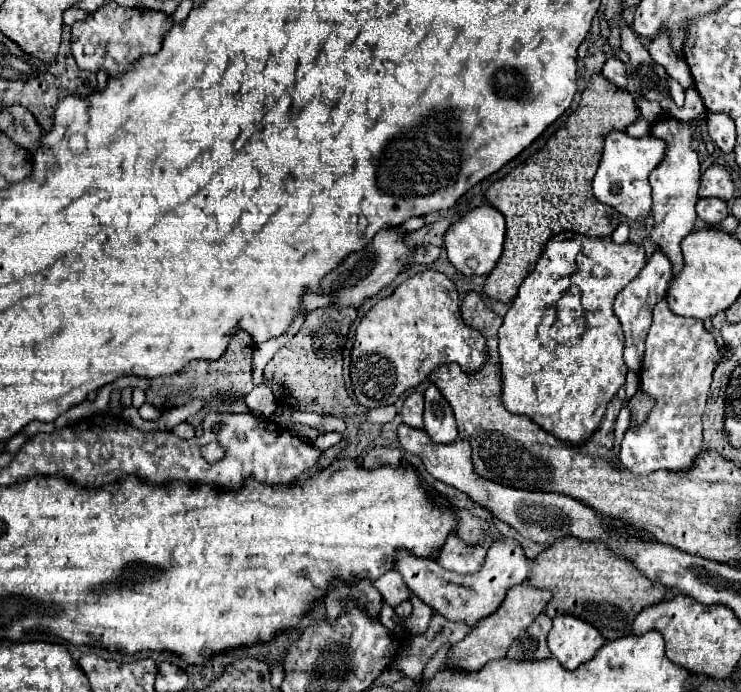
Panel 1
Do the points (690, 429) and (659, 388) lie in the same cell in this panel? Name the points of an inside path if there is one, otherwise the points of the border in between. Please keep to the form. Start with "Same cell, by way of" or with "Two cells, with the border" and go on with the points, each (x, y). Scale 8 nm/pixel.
Same cell, by way of (687, 423), (659, 421)

